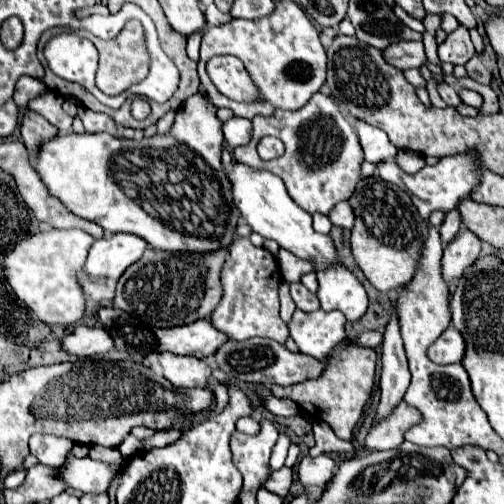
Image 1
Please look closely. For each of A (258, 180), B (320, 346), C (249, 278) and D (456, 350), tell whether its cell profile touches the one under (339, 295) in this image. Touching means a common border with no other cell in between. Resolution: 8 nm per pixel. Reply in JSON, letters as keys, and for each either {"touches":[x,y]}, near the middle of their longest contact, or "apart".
{"A":{"touches":[327,266]},"B":{"touches":[335,310]},"C":"apart","D":"apart"}

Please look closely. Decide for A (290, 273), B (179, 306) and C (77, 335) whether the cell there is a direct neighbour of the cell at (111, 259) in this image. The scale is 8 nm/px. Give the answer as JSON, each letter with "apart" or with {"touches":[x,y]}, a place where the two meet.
{"A":"apart","B":{"touches":[133,263]},"C":"apart"}

